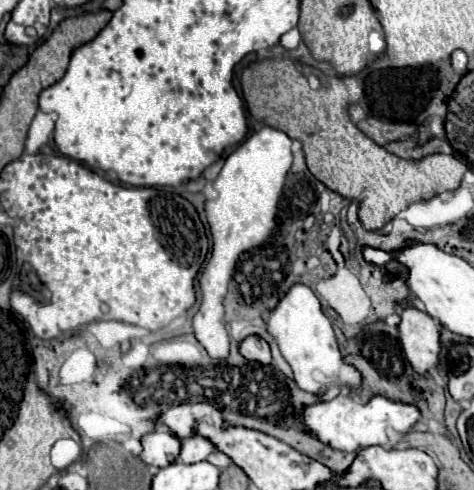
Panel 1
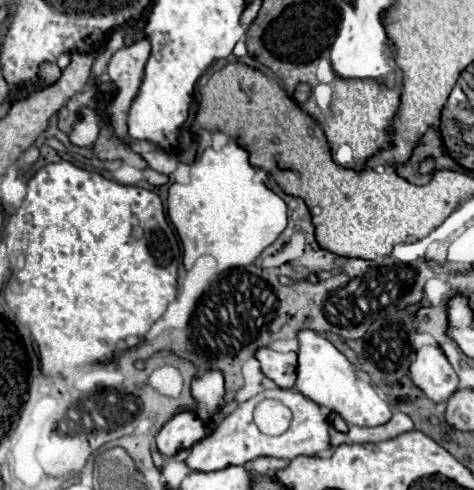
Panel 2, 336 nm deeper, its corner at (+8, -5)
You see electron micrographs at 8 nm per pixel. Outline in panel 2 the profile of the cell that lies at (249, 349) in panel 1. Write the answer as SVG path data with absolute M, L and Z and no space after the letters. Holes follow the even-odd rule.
M260 348L256 352L262 372L274 380L280 388L292 388L296 382L296 352L276 352L272 348Z

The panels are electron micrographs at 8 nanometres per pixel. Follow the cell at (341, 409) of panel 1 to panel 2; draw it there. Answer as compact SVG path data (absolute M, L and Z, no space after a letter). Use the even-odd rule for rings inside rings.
M280 388L264 390L262 394L258 394L250 400L246 400L244 404L240 404L204 440L194 444L192 454L186 462L192 470L212 472L212 470L220 470L220 468L226 468L226 466L232 466L232 464L246 464L246 462L250 462L254 458L260 458L260 456L274 456L274 458L286 458L286 460L294 460L296 456L322 456L330 450L328 430L330 430L330 424L328 424L326 412L318 404L314 404L312 400L304 398L300 392L280 390ZM264 398L280 400L282 404L286 404L292 410L290 428L280 436L262 434L252 420L252 408L256 408L260 404L260 400L264 400Z

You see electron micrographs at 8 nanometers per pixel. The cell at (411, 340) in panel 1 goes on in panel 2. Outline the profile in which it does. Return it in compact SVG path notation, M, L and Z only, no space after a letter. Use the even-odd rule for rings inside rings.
M424 346L410 366L414 384L434 402L446 402L458 390L458 376L438 346Z

